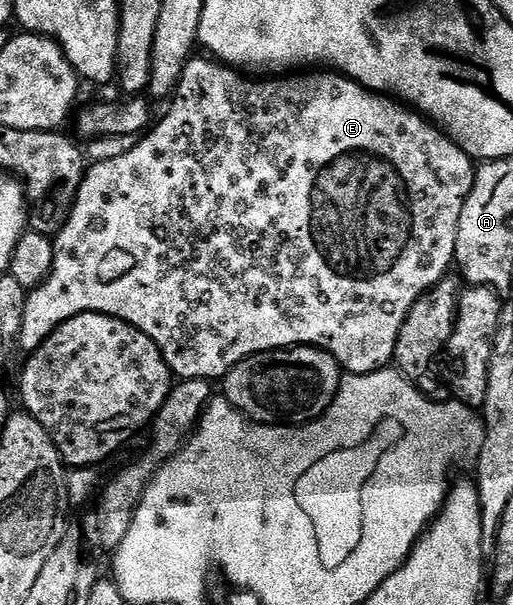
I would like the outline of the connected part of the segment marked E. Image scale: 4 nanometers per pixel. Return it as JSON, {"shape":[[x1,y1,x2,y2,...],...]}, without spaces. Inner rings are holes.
{"shape":[[192,58,186,63,186,68,182,71,182,77,177,89,169,101,171,104,170,109,166,112,166,117,160,122,158,120,138,140,143,139,135,148,130,148,127,152,112,157,111,160,102,160,99,164,91,163,87,167,86,177,80,182,80,190,74,200,74,209,70,212,68,222,60,229,58,235,53,237,54,261,52,262,52,270,44,283,27,295,26,305,24,306,24,326,20,328,20,338,18,340,19,349,26,354,35,352,64,322,68,322,85,312,102,312,105,316,115,316,118,320,128,322,132,327,137,328,139,332,148,334,148,338,152,338,152,342,156,342,156,346,162,351,162,357,166,359,167,366,170,367,171,373,178,380,200,378,201,380,218,382,226,377,239,362,247,360,249,356,258,356,261,352,276,352,284,348,301,348,303,346,323,348,326,352,331,352,338,359,343,369,352,376,363,376,369,372,383,371,393,361,396,338,400,334,412,306,430,288,435,288,451,271,452,265,455,263,454,251,456,250,458,223,460,222,460,214,466,205,468,194,474,185,475,161,471,160,470,155,459,144,454,143,441,128,435,126,427,117,419,114,415,109,385,94,369,92,361,84,357,84,355,80,349,80,346,76,335,74,333,71,314,70,311,71,314,72,311,76,290,74,285,78,251,78,249,75,243,74,239,69,232,68,229,64,221,63,213,58,198,59]]}

